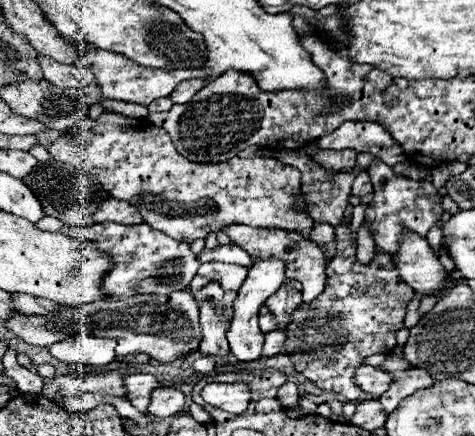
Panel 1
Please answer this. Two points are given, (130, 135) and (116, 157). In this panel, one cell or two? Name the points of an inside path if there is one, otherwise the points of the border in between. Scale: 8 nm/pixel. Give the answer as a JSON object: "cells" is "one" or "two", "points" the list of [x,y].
{"cells":"one","points":[[115,152]]}

